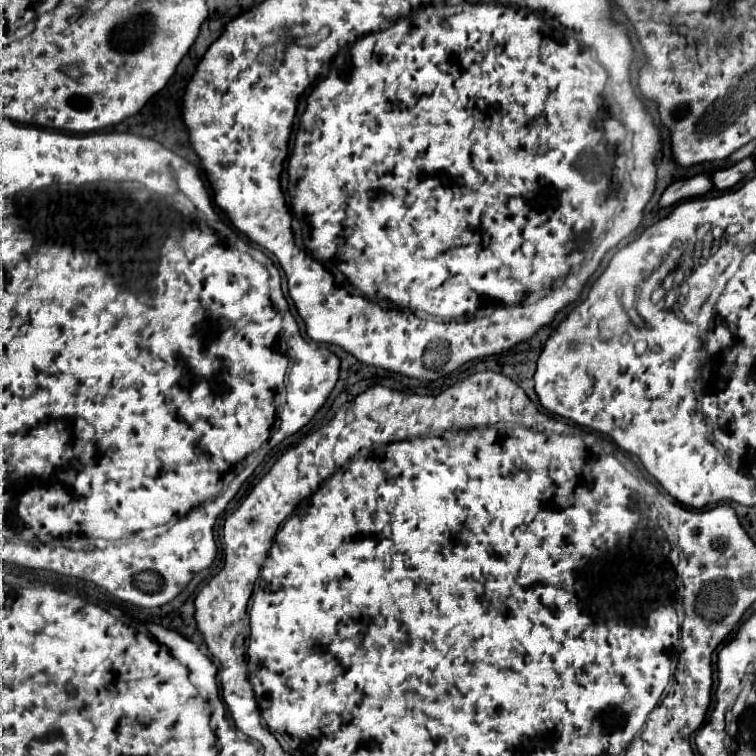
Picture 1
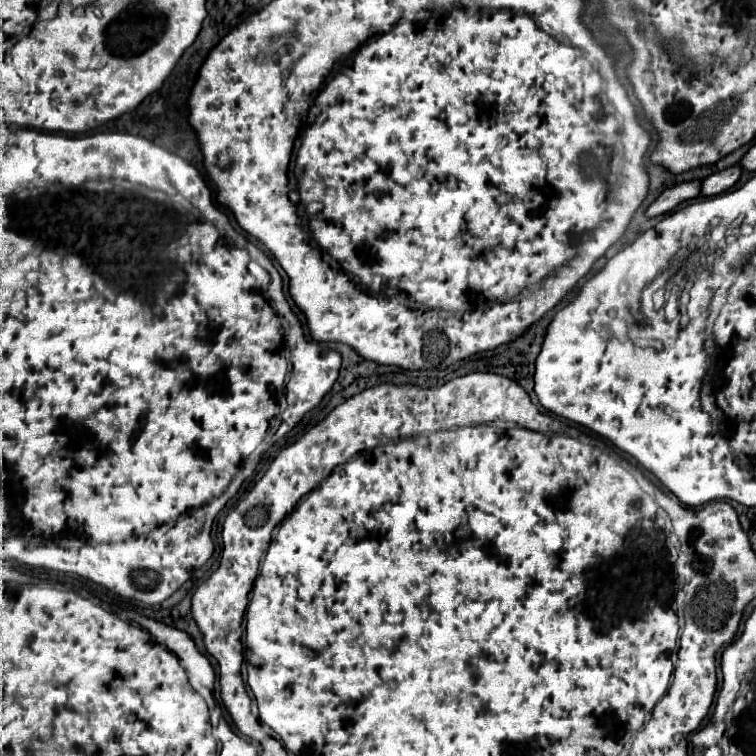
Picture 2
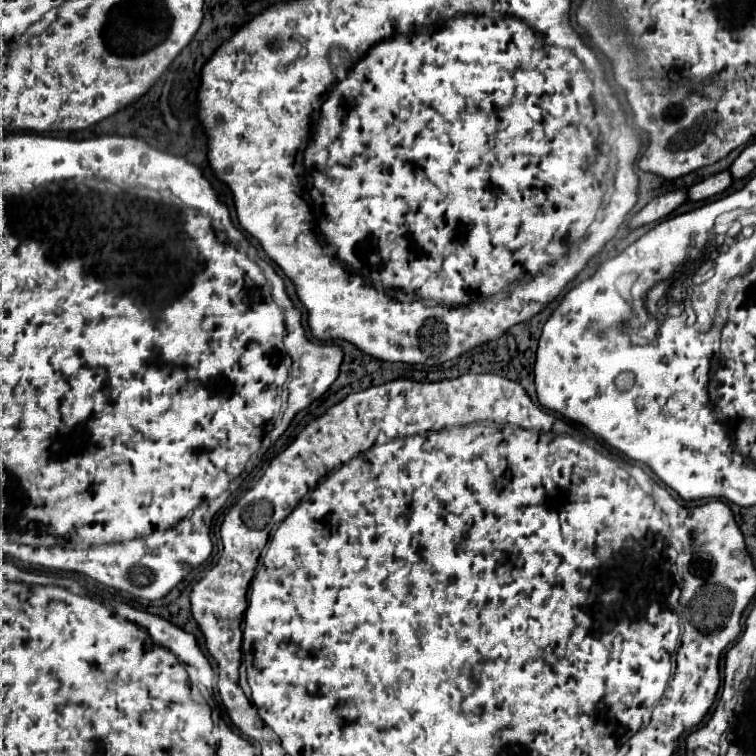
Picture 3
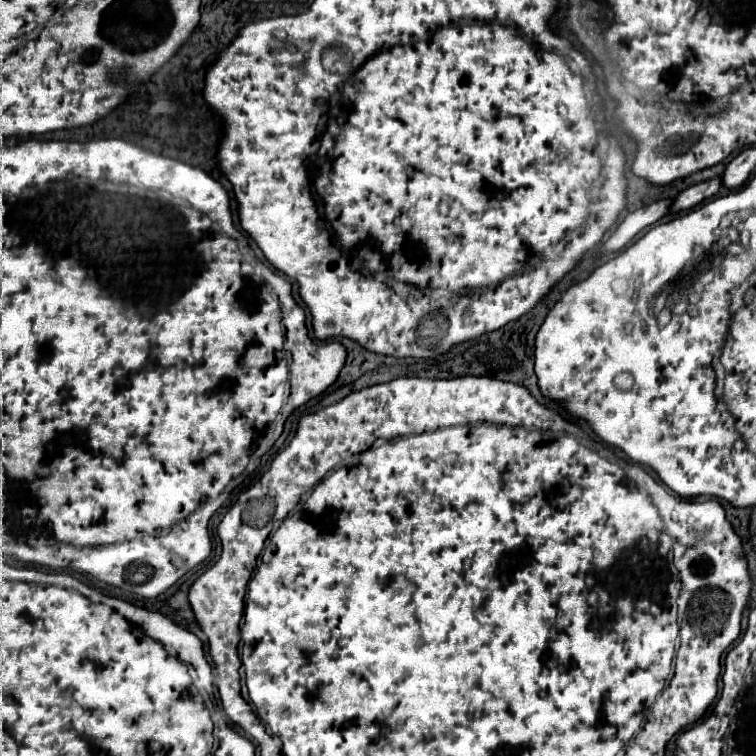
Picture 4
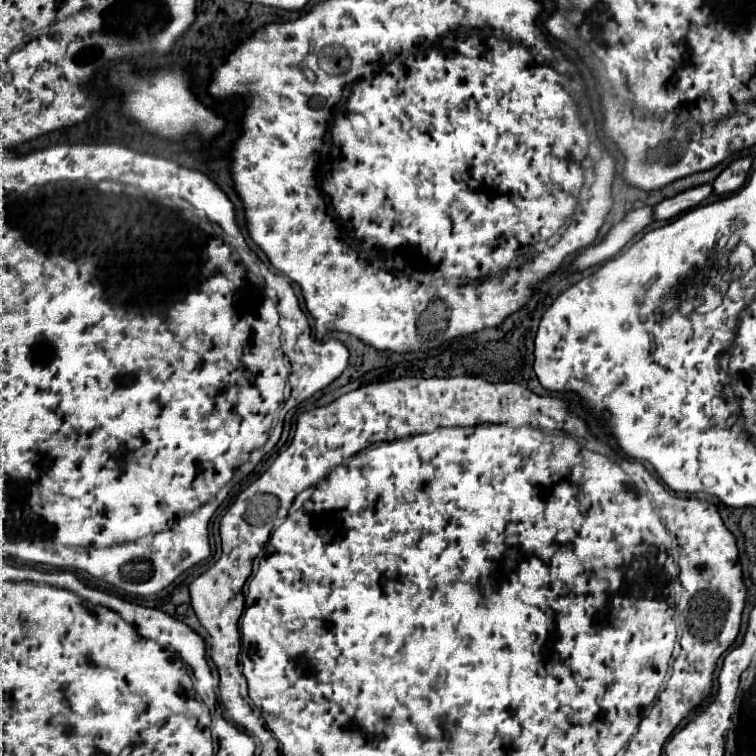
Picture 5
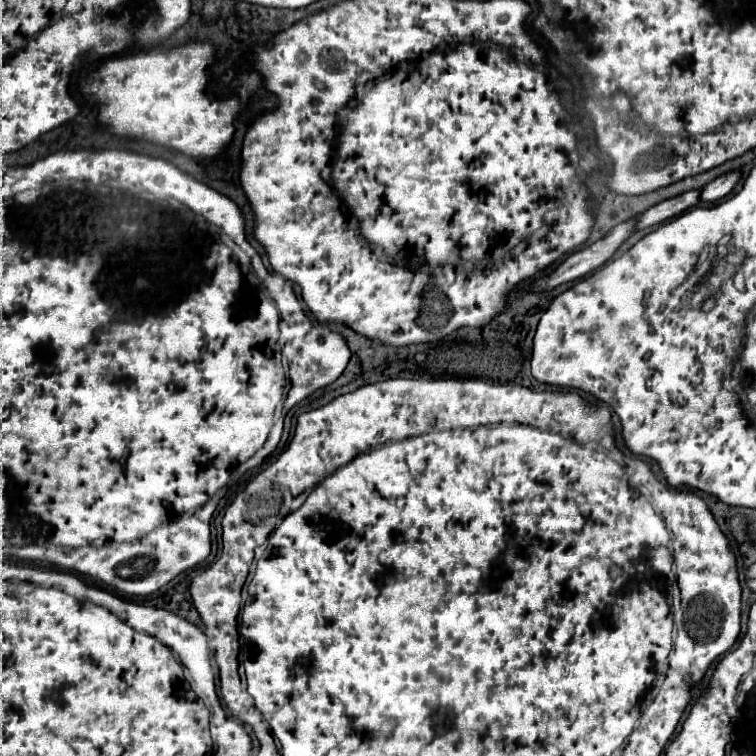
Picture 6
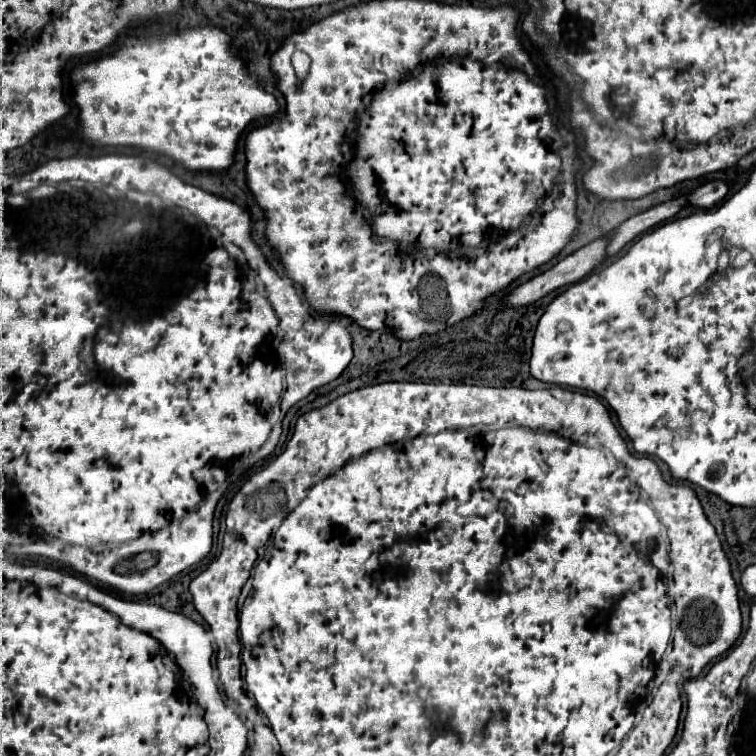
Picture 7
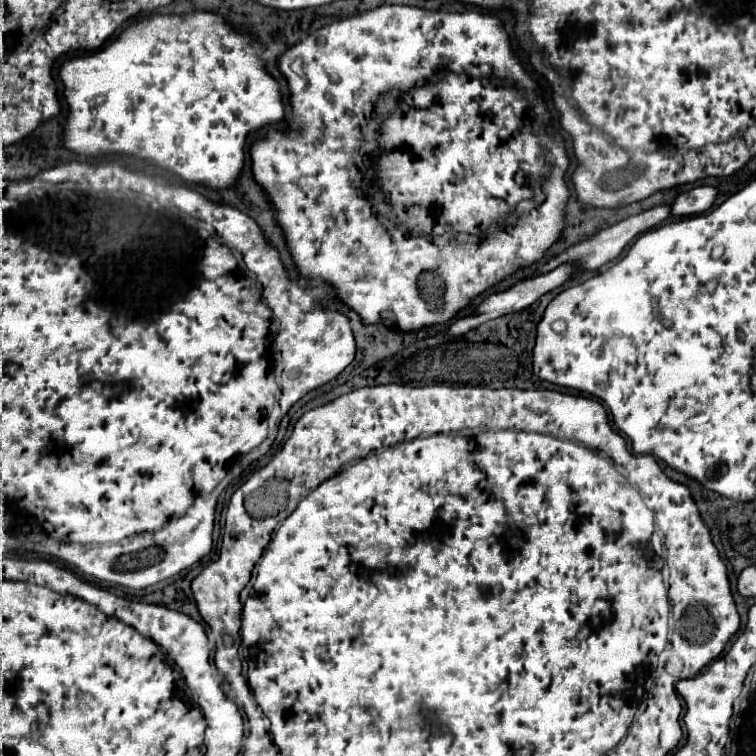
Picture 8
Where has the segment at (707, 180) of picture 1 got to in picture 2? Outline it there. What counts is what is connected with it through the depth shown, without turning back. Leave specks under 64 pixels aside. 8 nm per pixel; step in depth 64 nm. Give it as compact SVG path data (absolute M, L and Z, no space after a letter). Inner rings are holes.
M690 180L690 182L680 182L676 186L666 188L646 210L646 216L658 216L658 214L666 214L672 212L674 208L678 208L682 202L692 200L696 196L700 196L700 188L702 188L702 180Z

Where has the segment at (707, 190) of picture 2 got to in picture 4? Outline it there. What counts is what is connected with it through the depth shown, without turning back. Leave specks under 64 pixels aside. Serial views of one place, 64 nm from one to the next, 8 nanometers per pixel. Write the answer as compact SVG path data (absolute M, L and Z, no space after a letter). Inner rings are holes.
M710 178L706 182L700 182L700 184L694 184L690 188L686 188L684 192L680 192L672 204L672 212L678 212L678 210L686 210L686 208L692 208L708 198L712 198L714 194L718 194L722 190L722 178Z

